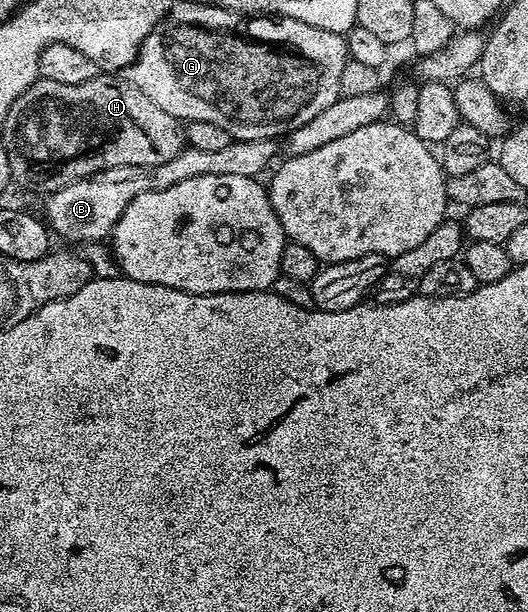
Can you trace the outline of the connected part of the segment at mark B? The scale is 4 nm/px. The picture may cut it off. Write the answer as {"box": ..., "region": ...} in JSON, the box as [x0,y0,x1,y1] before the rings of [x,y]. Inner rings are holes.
{"box":[45,140,275,242],"region":[[[232,140],[228,148],[217,152],[200,152],[183,149],[182,153],[172,156],[168,164],[155,166],[121,166],[96,172],[79,182],[57,187],[46,202],[45,221],[55,235],[67,238],[70,242],[98,242],[101,238],[109,239],[114,232],[114,225],[120,220],[124,208],[132,204],[138,194],[149,190],[172,188],[180,180],[192,180],[192,176],[248,176],[258,178],[261,170],[274,158],[275,143],[270,140],[252,140],[240,142]]]}

